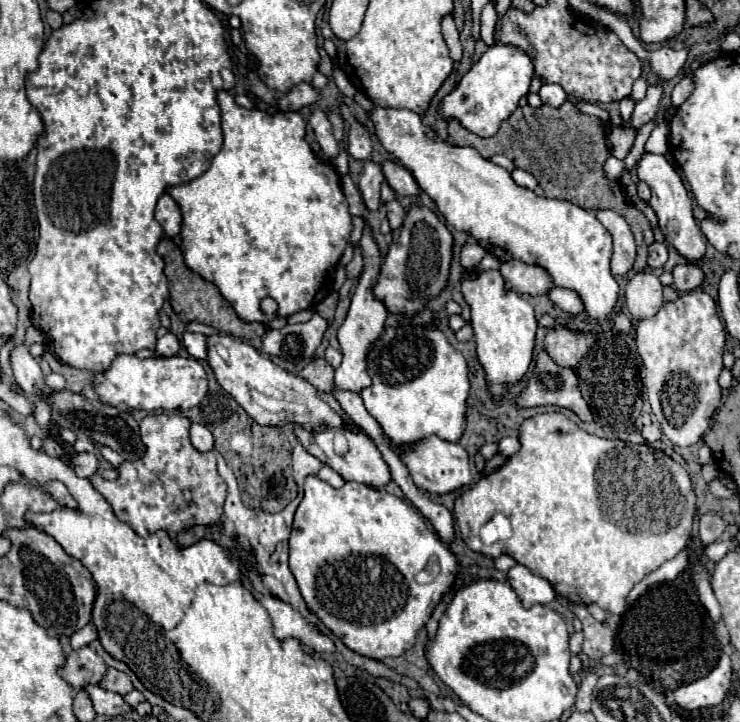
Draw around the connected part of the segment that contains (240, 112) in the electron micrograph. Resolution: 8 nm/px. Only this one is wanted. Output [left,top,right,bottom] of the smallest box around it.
[166,90,352,322]

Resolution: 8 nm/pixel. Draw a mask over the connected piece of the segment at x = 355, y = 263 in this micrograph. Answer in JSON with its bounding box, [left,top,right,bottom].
[346,244,364,278]

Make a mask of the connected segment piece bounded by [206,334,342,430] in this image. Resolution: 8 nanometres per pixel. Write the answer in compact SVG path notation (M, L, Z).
M214 334L206 338L208 344L208 364L216 374L218 384L232 394L232 398L262 426L278 426L282 422L300 422L308 430L318 430L320 426L340 426L342 418L316 394L316 388L304 378L288 374L276 366L270 358L258 354L256 348L236 340L228 334Z

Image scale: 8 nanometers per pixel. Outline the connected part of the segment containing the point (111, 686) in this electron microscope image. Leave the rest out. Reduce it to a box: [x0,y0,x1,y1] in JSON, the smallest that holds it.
[100,668,132,694]

